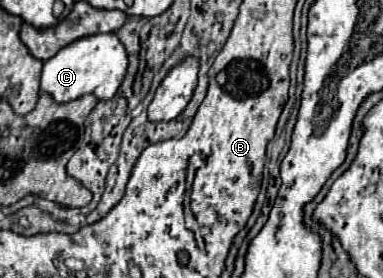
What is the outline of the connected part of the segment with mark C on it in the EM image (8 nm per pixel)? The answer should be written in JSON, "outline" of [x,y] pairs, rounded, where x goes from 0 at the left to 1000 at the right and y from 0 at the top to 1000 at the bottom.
{"outline":[[[300,119],[238,126],[191,147],[159,176],[138,212],[112,227],[107,327],[133,342],[149,371],[180,371],[217,342],[243,335],[264,363],[285,363],[305,342],[332,263],[332,183]]]}

